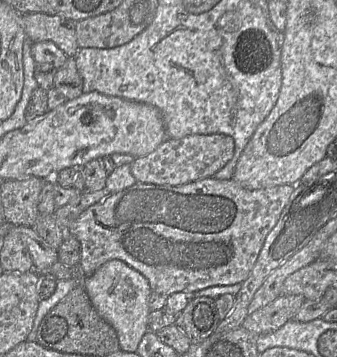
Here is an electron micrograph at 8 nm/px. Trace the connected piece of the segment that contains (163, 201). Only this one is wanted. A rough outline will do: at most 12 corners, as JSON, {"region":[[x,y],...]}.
{"region":[[136,182],[66,234],[166,296],[243,283],[294,186]]}

